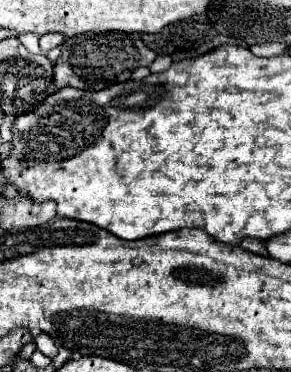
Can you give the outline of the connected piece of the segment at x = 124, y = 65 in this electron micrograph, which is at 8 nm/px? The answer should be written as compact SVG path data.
M102 32L66 38L60 58L54 64L54 84L56 88L80 88L80 90L104 90L118 82L132 78L138 66L150 66L156 54L142 42L140 34L126 32Z

